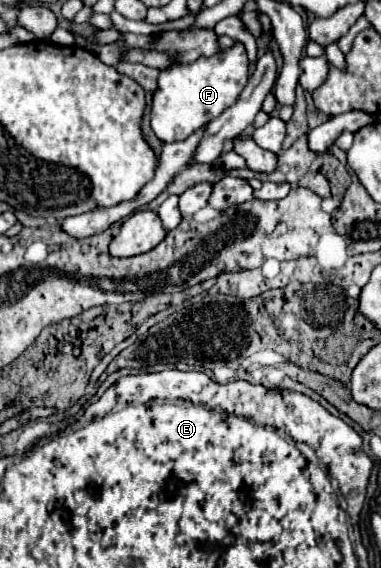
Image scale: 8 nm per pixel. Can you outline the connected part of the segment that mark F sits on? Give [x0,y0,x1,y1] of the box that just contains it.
[151,41,249,143]

